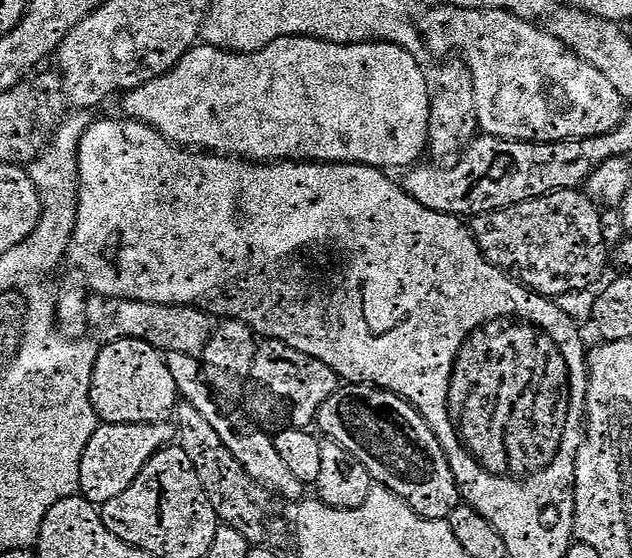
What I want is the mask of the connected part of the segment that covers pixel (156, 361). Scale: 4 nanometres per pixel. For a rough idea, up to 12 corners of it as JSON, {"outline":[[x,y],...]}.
{"outline":[[114,338],[90,395],[99,423],[164,422],[180,402],[165,353]]}

